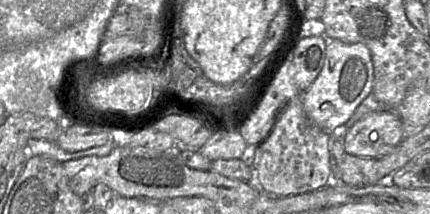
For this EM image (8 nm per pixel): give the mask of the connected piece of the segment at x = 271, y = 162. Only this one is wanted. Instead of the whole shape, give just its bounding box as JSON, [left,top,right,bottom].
[252,94,333,197]

